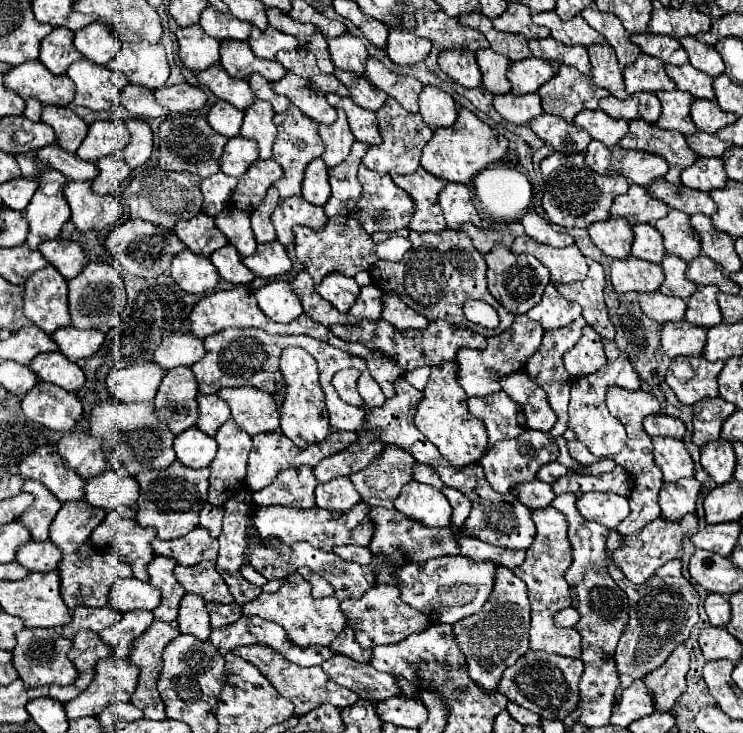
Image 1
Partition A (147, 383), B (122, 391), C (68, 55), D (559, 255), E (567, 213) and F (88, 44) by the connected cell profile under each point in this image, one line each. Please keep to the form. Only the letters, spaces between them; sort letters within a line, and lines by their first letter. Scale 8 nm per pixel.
A B
C
D
E
F

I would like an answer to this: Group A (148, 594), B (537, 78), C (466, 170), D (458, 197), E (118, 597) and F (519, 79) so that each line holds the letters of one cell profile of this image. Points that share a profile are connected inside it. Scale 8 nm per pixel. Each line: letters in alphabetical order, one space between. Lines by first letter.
A E
B F
C
D

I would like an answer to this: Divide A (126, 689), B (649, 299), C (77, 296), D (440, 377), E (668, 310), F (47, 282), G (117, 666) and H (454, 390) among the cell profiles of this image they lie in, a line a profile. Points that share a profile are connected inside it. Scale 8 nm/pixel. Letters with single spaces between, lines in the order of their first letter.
A G
B E
C
D H
F

